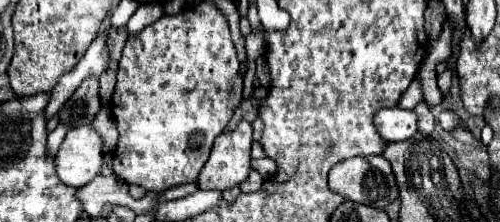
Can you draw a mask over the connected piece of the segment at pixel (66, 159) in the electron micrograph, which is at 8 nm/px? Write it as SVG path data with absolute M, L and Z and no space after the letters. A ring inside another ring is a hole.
M93 125L67 131L57 157L57 175L71 187L83 187L99 175L103 161L103 141Z

